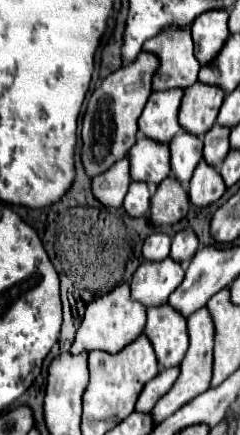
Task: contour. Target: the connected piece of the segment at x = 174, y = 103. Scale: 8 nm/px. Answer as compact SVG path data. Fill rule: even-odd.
M183 89L153 91L143 109L143 115L139 117L139 131L155 141L171 141L181 131L177 121L181 97Z

